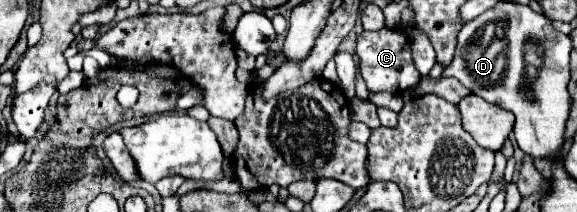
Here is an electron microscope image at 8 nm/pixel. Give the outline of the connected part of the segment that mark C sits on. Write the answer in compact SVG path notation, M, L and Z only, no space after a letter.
M383 28L381 32L363 32L357 38L357 56L359 56L359 70L369 88L369 92L405 92L421 80L413 58L411 58L411 44L407 36L399 30Z

